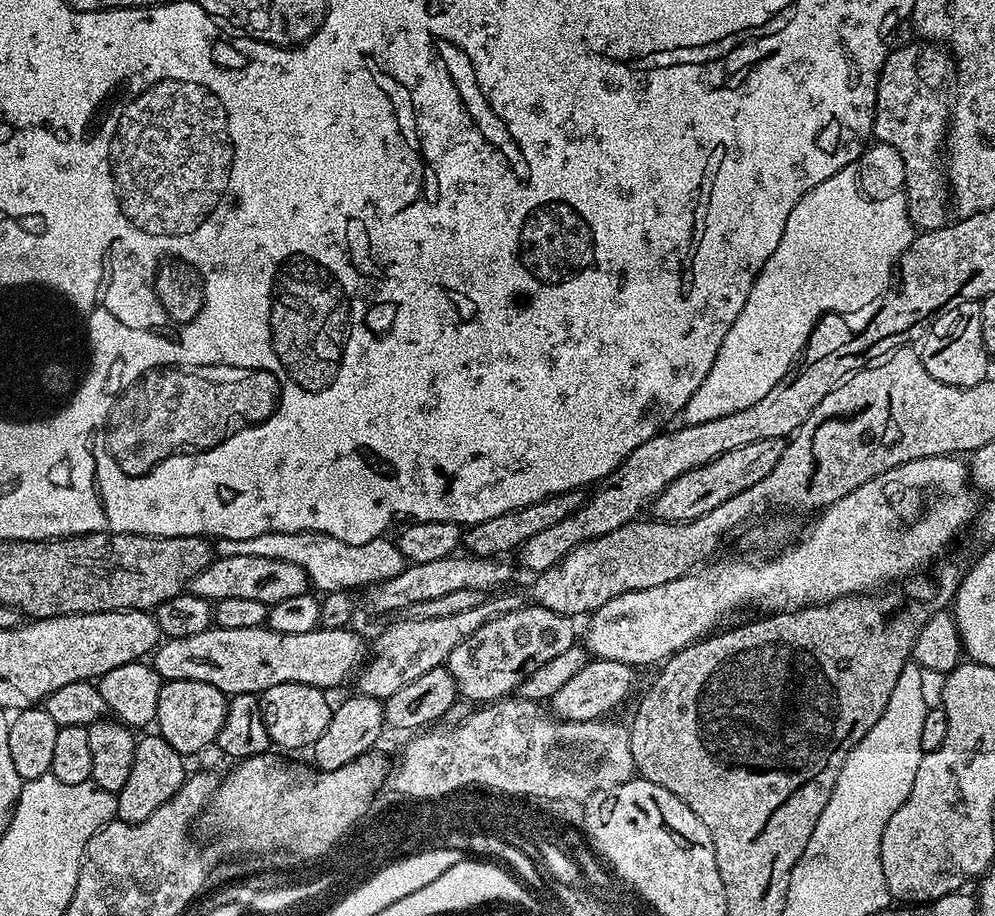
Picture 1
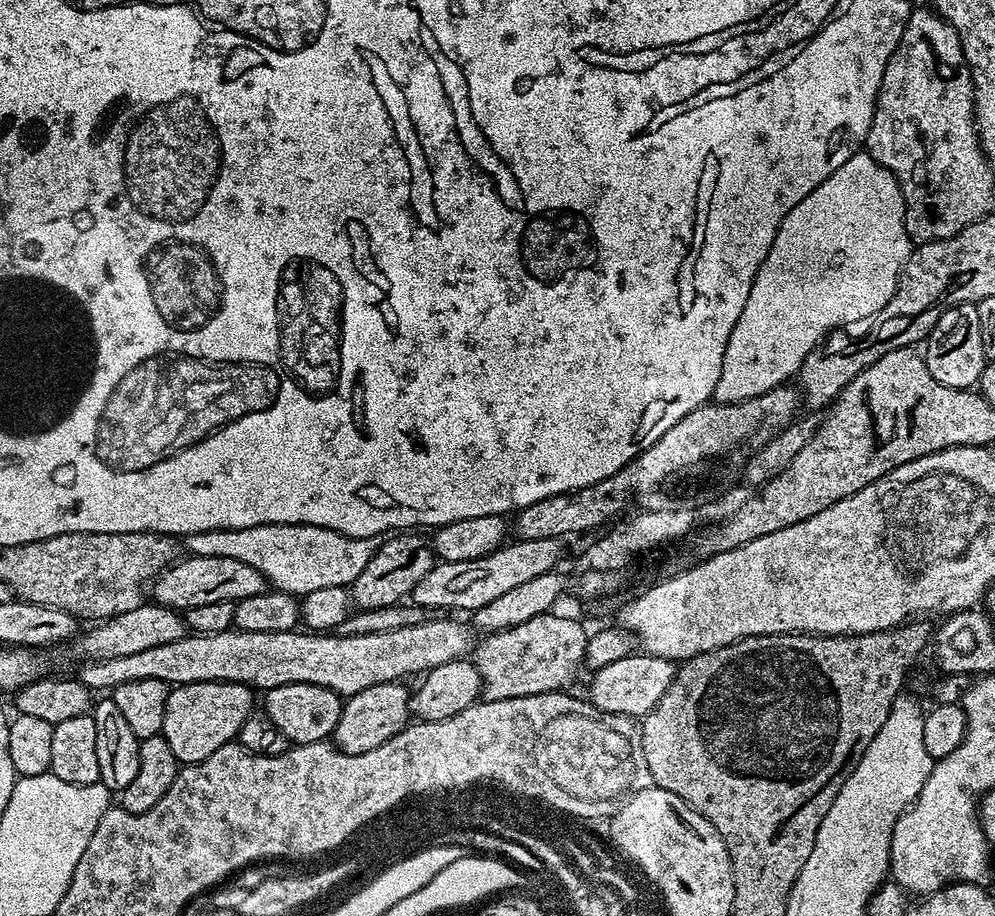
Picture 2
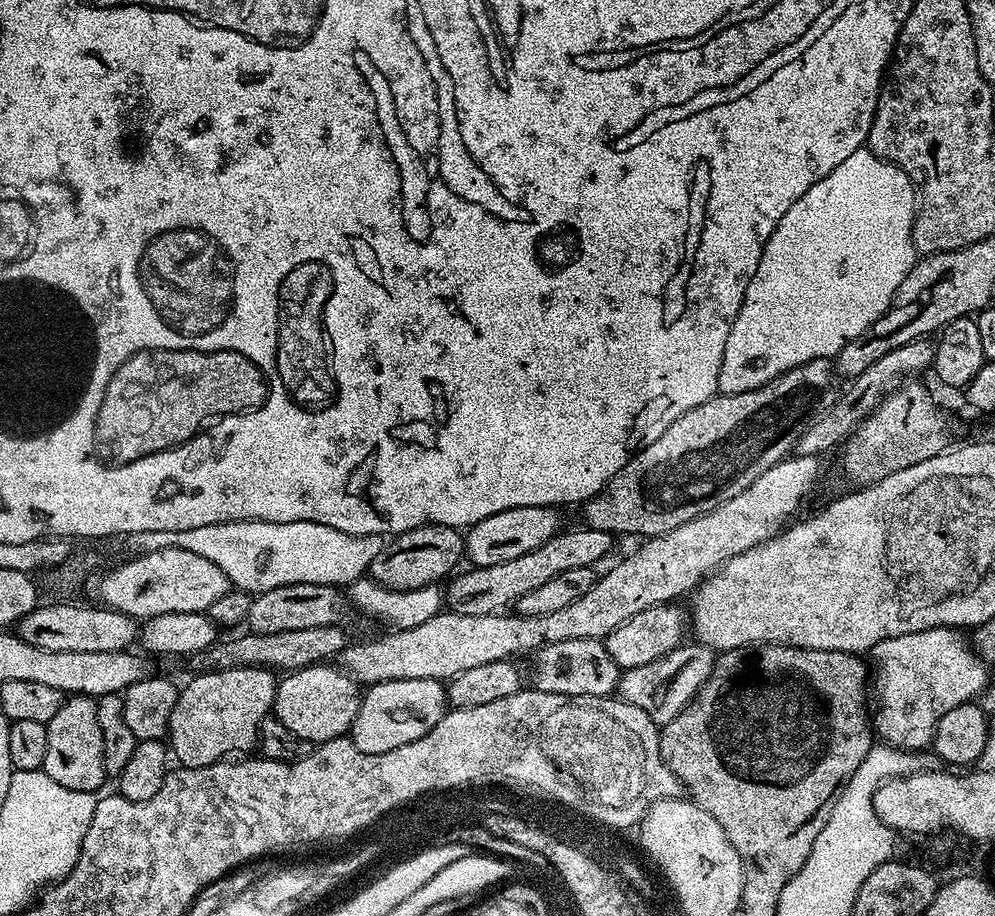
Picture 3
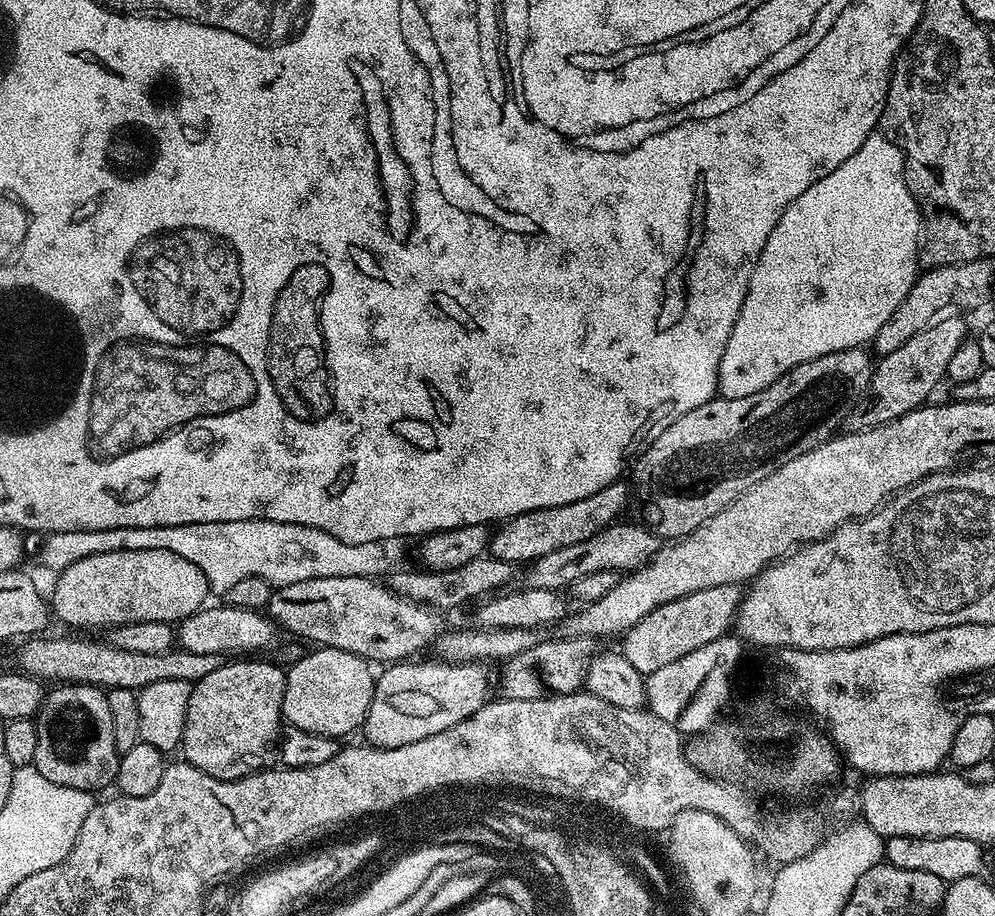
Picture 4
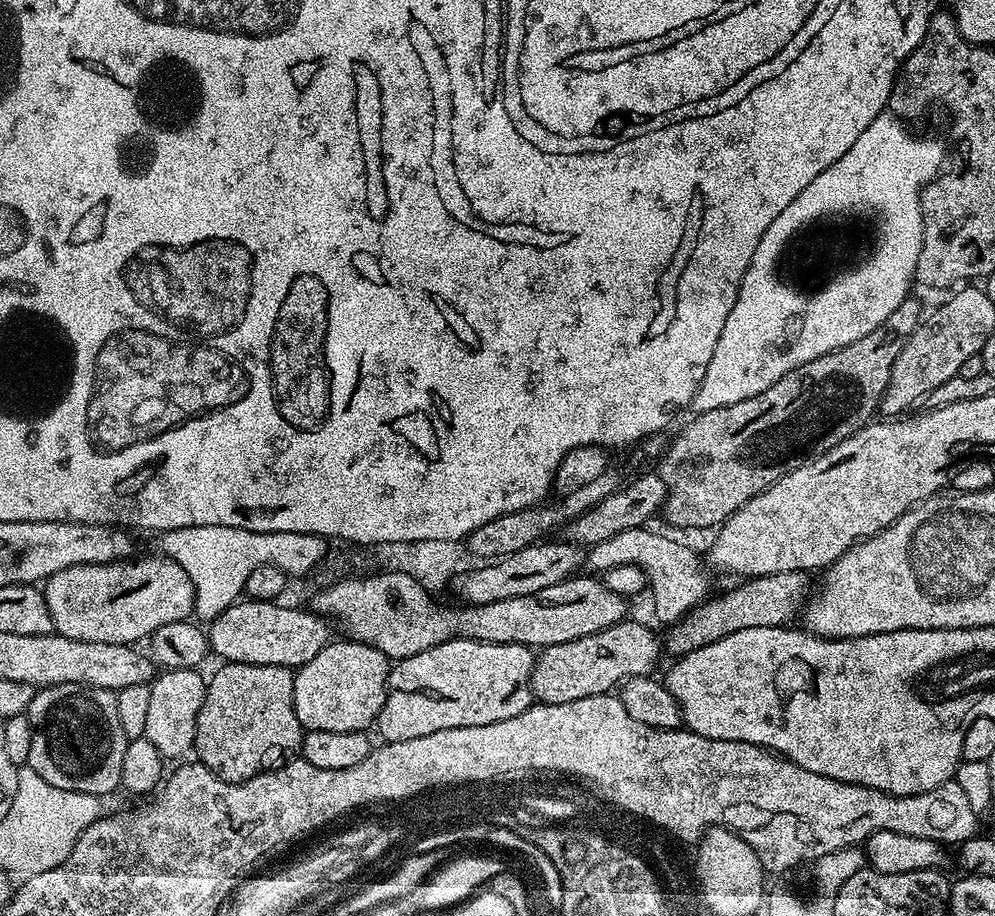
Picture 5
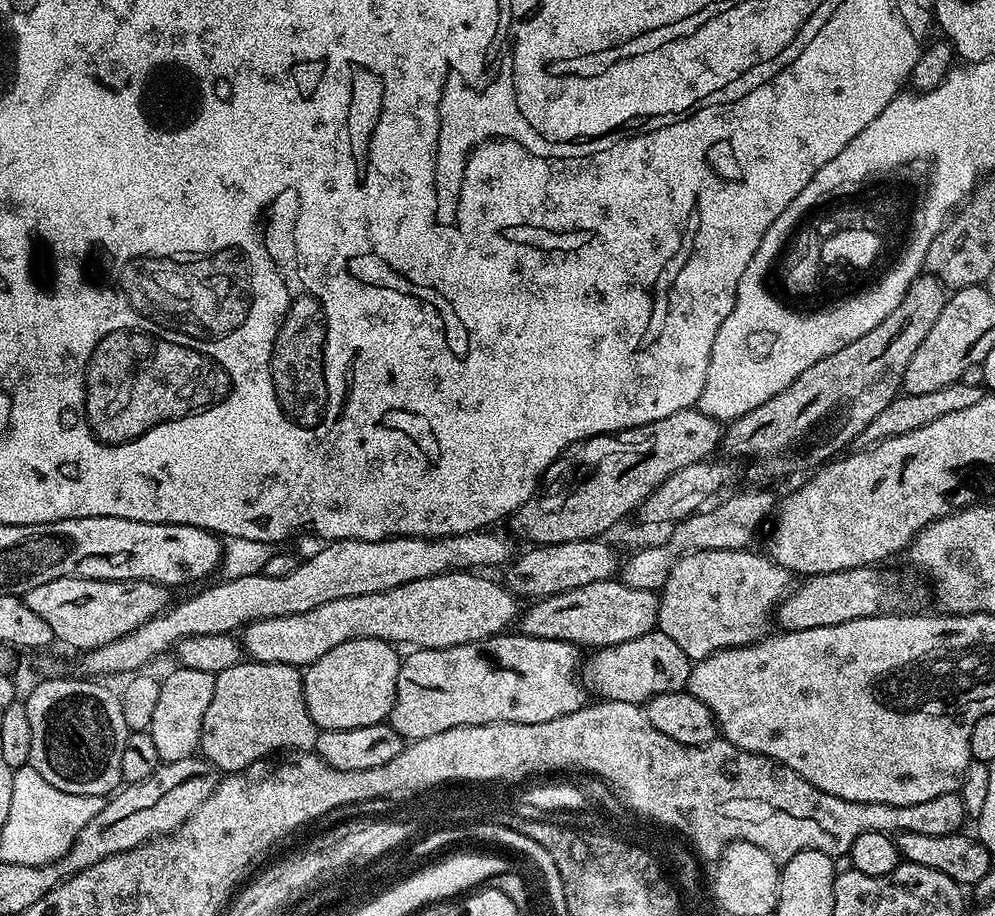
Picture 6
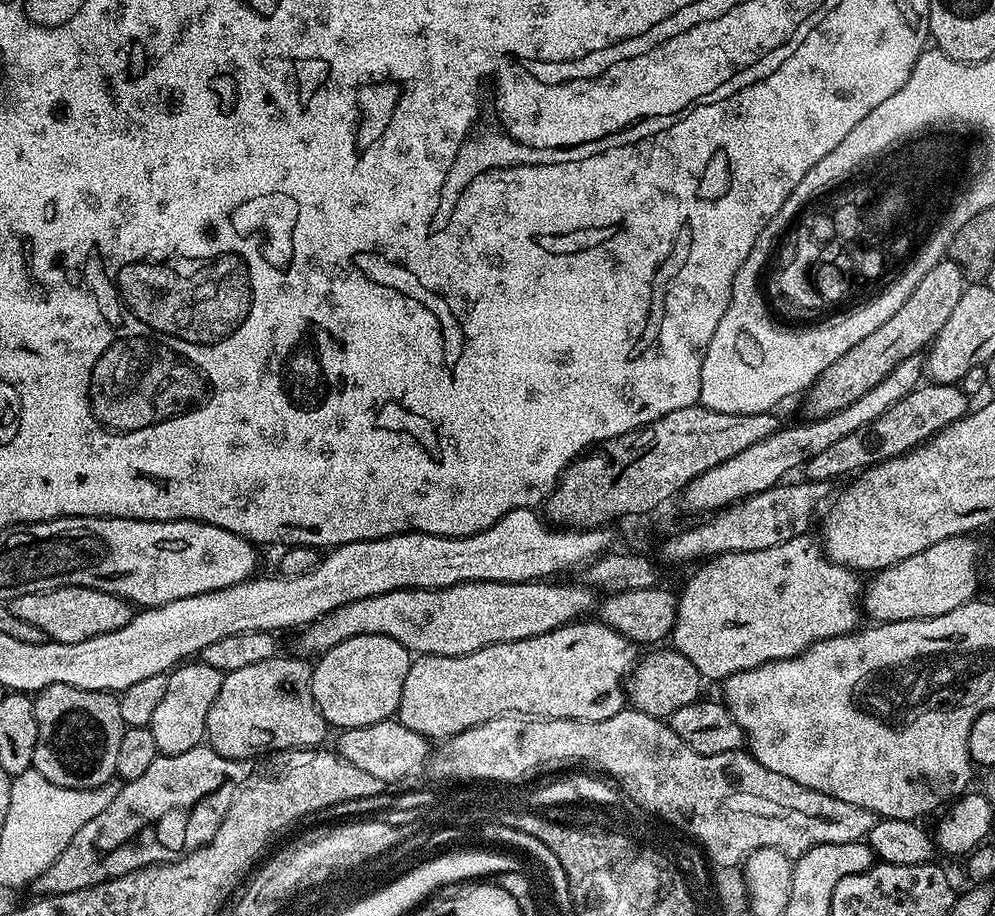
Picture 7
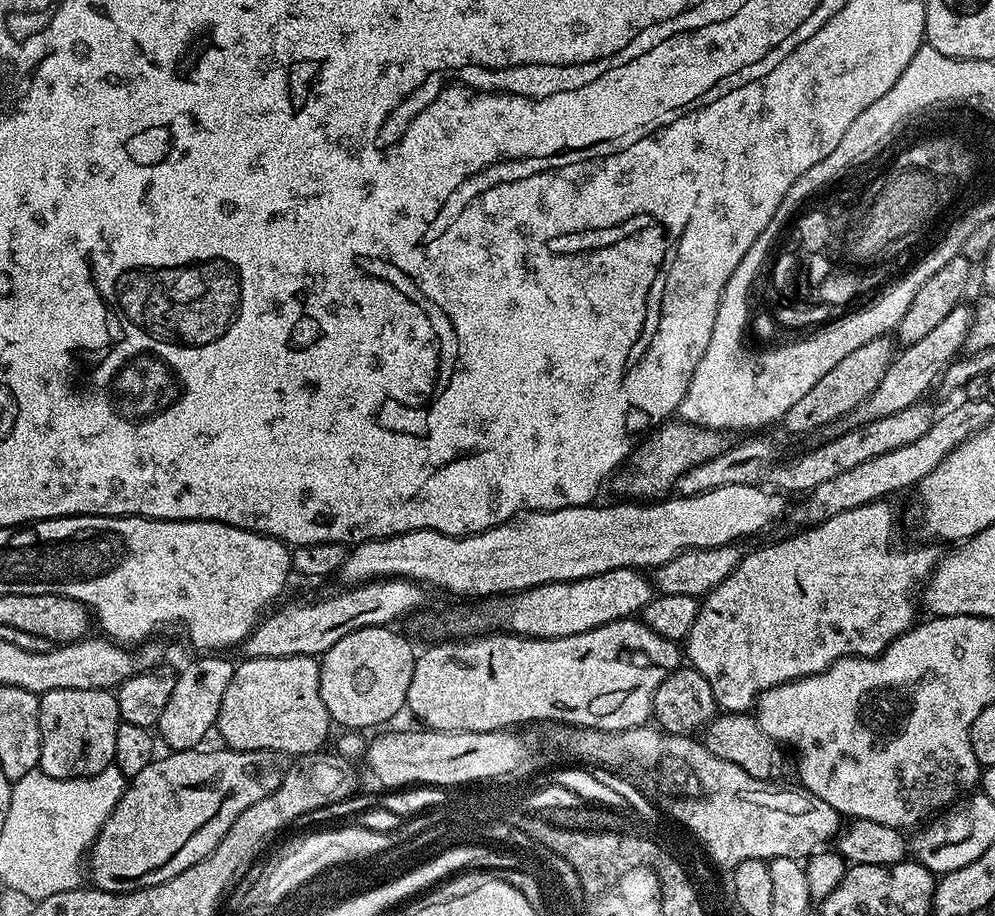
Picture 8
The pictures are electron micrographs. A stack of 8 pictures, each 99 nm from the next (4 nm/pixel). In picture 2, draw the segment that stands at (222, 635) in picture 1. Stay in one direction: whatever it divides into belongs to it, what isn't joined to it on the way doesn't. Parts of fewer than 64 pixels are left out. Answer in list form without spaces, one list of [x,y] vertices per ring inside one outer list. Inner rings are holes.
[[[429,618],[418,626],[386,630],[386,634],[353,636],[313,634],[307,630],[278,634],[250,634],[239,630],[185,634],[178,642],[165,642],[163,646],[141,650],[139,654],[126,654],[126,658],[81,663],[78,679],[89,690],[111,690],[142,678],[154,678],[169,686],[217,680],[245,684],[253,690],[267,690],[287,684],[313,684],[334,690],[340,697],[347,698],[362,690],[370,690],[370,686],[400,682],[405,679],[403,676],[419,677],[446,662],[467,657],[474,639],[469,625],[464,624],[456,620]]]

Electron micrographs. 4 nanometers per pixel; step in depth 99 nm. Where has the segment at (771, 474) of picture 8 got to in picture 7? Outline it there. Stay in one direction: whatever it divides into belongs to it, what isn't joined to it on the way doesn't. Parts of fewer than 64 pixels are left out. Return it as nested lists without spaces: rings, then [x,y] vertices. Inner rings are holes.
[[[921,383],[902,402],[894,402],[882,418],[874,418],[874,422],[866,422],[866,426],[854,430],[854,434],[846,434],[846,438],[834,442],[822,454],[814,454],[806,465],[807,479],[826,480],[829,482],[843,481],[853,474],[859,474],[873,464],[881,464],[890,458],[898,458],[911,448],[916,448],[939,434],[946,426],[958,422],[970,411],[970,398],[955,384]],[[852,472],[852,473],[851,473]],[[849,475],[849,476],[848,476]],[[843,476],[848,476],[844,477]]]

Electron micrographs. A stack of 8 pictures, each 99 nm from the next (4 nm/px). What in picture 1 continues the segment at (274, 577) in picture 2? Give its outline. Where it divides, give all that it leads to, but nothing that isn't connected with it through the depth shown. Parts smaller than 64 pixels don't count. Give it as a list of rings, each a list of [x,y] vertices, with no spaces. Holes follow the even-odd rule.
[[[271,532],[258,534],[258,538],[217,539],[214,548],[220,556],[254,554],[254,558],[278,558],[282,562],[294,562],[294,566],[301,568],[308,576],[311,587],[321,588],[316,590],[324,594],[363,589],[369,584],[377,584],[379,580],[394,578],[394,574],[406,566],[404,555],[388,538],[377,538],[365,544],[347,544],[321,532]]]

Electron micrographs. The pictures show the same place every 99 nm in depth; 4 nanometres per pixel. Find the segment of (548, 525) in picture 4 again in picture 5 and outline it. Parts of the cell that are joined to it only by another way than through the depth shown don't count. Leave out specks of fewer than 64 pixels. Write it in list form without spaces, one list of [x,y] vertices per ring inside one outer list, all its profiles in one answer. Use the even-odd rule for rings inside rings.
[[[655,472],[645,476],[636,476],[628,485],[617,487],[602,502],[598,502],[590,510],[586,510],[578,518],[565,524],[562,529],[563,539],[577,546],[591,546],[598,542],[606,542],[606,538],[614,538],[614,534],[622,534],[622,530],[634,530],[645,527],[652,515],[659,513],[668,496],[666,486]]]

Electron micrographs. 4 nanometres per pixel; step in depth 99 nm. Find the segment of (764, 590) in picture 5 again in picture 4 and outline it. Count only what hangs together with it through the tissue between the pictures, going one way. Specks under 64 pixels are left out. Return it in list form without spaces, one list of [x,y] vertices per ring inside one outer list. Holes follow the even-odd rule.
[[[727,584],[710,586],[710,590],[694,590],[694,594],[686,594],[674,602],[666,602],[650,610],[650,614],[646,614],[642,622],[623,633],[622,655],[643,676],[649,676],[654,670],[662,670],[662,666],[670,666],[670,662],[678,662],[678,658],[694,650],[702,650],[706,642],[714,642],[729,635],[741,599],[741,585]]]

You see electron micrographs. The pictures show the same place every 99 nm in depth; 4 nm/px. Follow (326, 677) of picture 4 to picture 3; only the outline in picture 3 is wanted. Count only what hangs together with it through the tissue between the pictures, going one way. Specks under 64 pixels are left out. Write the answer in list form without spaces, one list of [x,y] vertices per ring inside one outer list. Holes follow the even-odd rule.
[[[321,662],[287,673],[277,683],[276,697],[272,703],[276,720],[282,722],[282,726],[289,728],[293,734],[298,734],[298,738],[309,740],[314,746],[345,735],[358,714],[361,685],[347,671],[332,666],[331,663]]]

